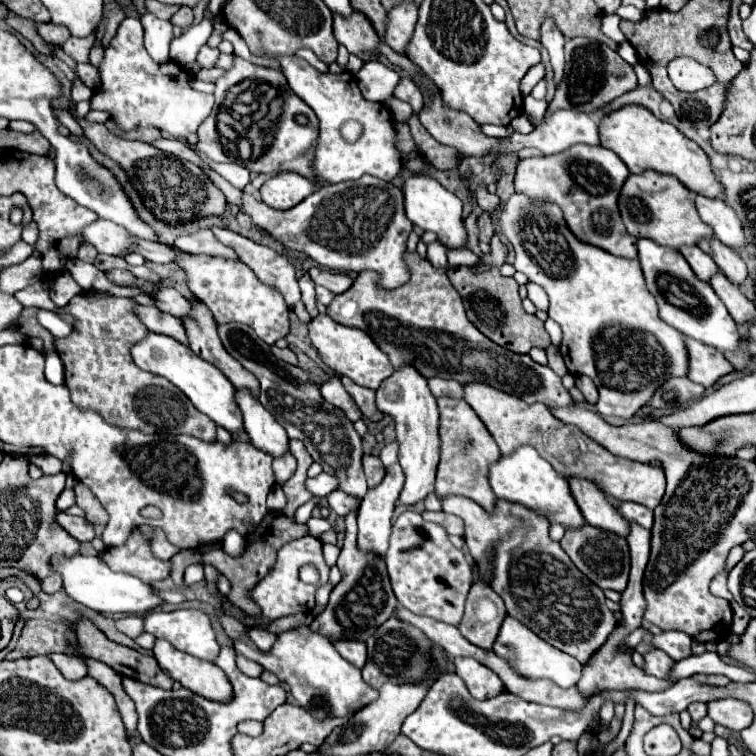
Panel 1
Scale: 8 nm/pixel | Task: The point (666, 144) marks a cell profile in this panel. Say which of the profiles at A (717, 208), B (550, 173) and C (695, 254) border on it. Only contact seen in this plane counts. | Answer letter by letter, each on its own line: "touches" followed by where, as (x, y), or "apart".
A: touches (708, 195)
B: touches (618, 156)
C: apart

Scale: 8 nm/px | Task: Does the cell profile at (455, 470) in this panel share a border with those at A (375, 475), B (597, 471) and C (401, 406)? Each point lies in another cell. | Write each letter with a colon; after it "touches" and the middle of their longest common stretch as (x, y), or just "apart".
A: apart
B: touches (483, 424)
C: touches (439, 444)

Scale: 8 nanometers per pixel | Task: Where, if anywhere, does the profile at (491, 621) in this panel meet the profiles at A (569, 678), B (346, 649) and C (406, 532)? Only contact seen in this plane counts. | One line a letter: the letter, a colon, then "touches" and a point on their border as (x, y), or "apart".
A: touches (497, 632)
B: apart
C: touches (464, 604)

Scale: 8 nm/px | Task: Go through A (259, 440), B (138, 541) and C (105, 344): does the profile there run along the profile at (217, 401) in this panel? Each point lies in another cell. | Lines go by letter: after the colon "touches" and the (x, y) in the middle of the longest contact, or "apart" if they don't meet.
A: touches (238, 409)
B: apart
C: touches (168, 380)

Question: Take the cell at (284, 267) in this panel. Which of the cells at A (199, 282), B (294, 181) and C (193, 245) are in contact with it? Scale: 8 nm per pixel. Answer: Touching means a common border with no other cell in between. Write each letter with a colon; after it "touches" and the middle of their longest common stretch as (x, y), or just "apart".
A: touches (265, 283)
B: apart
C: touches (223, 244)

